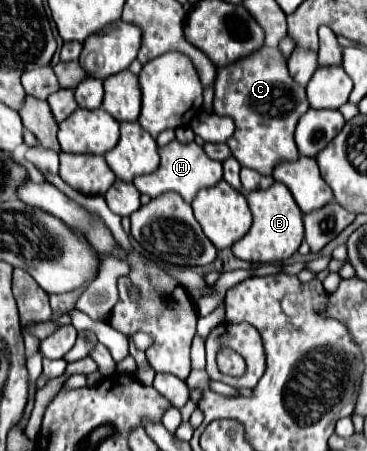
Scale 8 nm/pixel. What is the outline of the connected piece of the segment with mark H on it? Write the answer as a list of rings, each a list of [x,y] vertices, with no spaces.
[[[172,140],[170,144],[160,148],[160,166],[152,174],[134,178],[134,186],[138,188],[140,194],[148,194],[150,198],[156,198],[164,192],[178,192],[184,198],[184,202],[190,204],[202,188],[212,188],[220,180],[222,180],[222,164],[208,158],[202,146],[198,146],[196,142],[182,144],[178,140]]]

